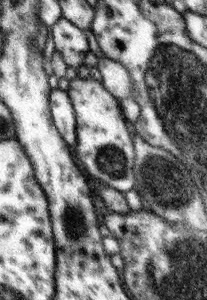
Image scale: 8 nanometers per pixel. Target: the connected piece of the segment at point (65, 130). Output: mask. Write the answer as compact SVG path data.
M51 90L49 97L53 123L68 146L76 146L75 112L66 91Z

